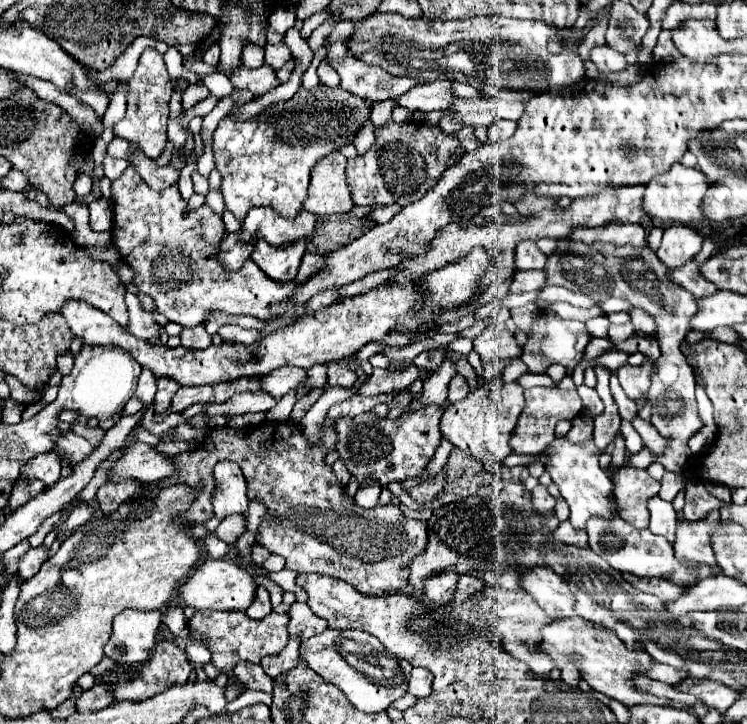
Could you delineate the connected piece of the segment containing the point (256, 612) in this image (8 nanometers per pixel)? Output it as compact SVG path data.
M260 585L258 587L258 597L254 597L254 605L250 605L250 609L246 609L246 615L250 619L262 619L266 615L270 615L272 605L270 605L270 595L268 591Z

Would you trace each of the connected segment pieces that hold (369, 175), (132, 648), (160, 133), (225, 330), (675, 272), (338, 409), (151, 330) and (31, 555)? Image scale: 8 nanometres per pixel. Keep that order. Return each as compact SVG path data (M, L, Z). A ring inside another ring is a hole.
M388 123L376 131L376 143L364 155L348 159L346 179L352 193L352 201L360 207L398 203L408 205L420 199L442 175L450 161L464 155L460 141L452 133L444 133L440 127L426 123Z
M126 609L114 617L114 633L104 647L106 657L116 663L146 663L156 645L162 625L160 611Z
M144 49L134 77L128 81L128 109L120 123L114 125L114 135L138 145L148 157L158 157L166 141L166 121L168 121L168 103L172 97L172 81L166 71L164 59L156 49Z
M222 325L218 329L218 335L224 343L254 343L258 339L256 329L242 329L236 325Z
M696 261L686 263L682 269L672 269L670 271L670 277L674 279L674 283L678 283L684 289L692 291L698 299L710 297L710 295L718 293L718 287L702 277L702 273L698 271L698 263Z
M356 395L356 397L350 397L350 399L346 399L346 401L342 401L342 403L334 405L334 407L330 407L328 419L338 421L338 419L342 419L342 417L356 417L356 415L360 415L360 413L370 411L374 405L388 403L388 401L390 401L388 395L378 395L378 397L360 397L360 395Z
M126 293L124 301L126 301L128 317L130 317L130 323L132 323L132 327L128 327L128 331L130 331L134 337L144 339L144 341L156 339L156 337L158 337L158 327L156 327L156 323L154 323L154 317L142 307L140 299L138 299L134 293Z
M38 547L38 549L30 549L30 551L20 559L18 575L20 575L22 581L32 579L32 577L40 571L42 563L46 561L46 553L48 553L48 551L46 551L44 547Z

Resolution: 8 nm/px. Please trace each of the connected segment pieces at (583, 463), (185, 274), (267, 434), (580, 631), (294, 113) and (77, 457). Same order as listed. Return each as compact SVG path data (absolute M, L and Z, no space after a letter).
M554 439L546 447L546 453L548 453L546 471L550 473L552 481L558 485L564 501L568 503L570 521L576 529L586 529L586 523L592 517L602 517L606 521L620 517L620 509L614 499L614 485L608 473L598 465L602 451L596 447L592 439L584 443L568 443L566 439Z
M128 165L126 171L112 181L110 191L114 203L112 243L134 269L138 289L154 299L158 311L166 315L168 321L180 323L182 327L196 327L204 323L204 315L214 309L274 321L284 315L274 313L274 309L302 285L302 281L296 279L284 283L270 281L251 258L236 271L218 265L214 255L224 233L224 223L208 205L190 211L178 193L178 185L154 191L140 179L136 169Z
M292 421L284 423L262 423L258 427L246 429L244 437L236 437L230 427L214 429L200 445L196 451L180 453L174 457L174 461L180 465L180 471L164 479L162 485L172 485L172 483L186 483L195 491L197 488L200 495L192 503L186 515L182 515L184 521L190 523L204 523L212 517L212 492L215 487L213 476L214 465L220 459L230 459L236 461L242 467L242 473L248 483L248 497L250 499L260 499L268 513L276 517L276 523L270 525L268 521L262 523L256 541L262 543L266 549L272 553L278 553L286 559L286 569L292 569L296 573L318 573L318 575L330 575L336 579L342 579L350 585L354 585L360 593L364 595L392 595L392 593L402 593L408 587L408 575L410 575L410 565L414 557L418 557L428 543L428 525L426 521L416 521L406 515L402 515L400 507L394 503L388 505L378 505L376 509L364 509L354 503L352 497L346 495L344 485L338 483L334 471L330 465L324 463L324 455L328 451L334 451L336 447L336 433L334 427L326 427L322 431L322 441L318 447L312 447L302 433L298 433L298 425Z
M570 617L562 621L552 621L542 627L540 631L542 641L536 645L536 649L554 661L558 669L564 669L566 665L574 665L580 671L580 677L596 691L624 703L624 705L670 705L670 699L658 699L646 693L640 693L634 689L632 679L638 675L634 669L634 661L640 661L646 667L646 661L650 659L644 651L630 651L626 645L618 639L618 635L612 629L598 627L590 621L584 621L580 617Z
M304 85L298 87L296 95L288 101L278 101L270 105L270 113L264 121L260 121L260 115L250 117L246 121L238 121L234 117L224 117L214 131L212 151L216 167L222 175L222 195L226 209L236 215L236 219L242 221L242 217L252 207L272 207L286 219L294 219L308 197L308 181L312 167L332 151L352 145L358 131L364 127L364 123L370 119L372 101L366 101L362 97L354 97L350 91L342 87L328 87L328 85L316 85L314 89L306 89Z
M68 431L68 433L62 433L54 451L60 453L60 457L66 457L70 461L70 465L74 467L74 465L82 463L84 459L88 459L90 453L94 451L94 447L84 437L78 437L72 431Z

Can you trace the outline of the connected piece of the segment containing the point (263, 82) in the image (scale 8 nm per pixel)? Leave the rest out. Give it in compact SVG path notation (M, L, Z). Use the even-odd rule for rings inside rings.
M262 65L258 69L246 69L246 67L238 67L232 69L230 73L226 73L230 83L234 85L234 89L248 89L254 95L262 95L266 91L270 91L272 87L278 85L276 79L276 71L270 69L268 65Z

